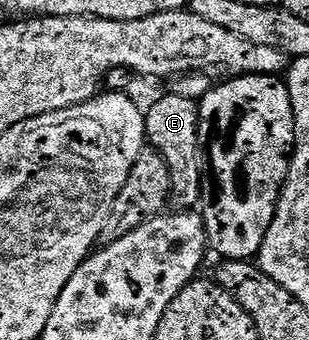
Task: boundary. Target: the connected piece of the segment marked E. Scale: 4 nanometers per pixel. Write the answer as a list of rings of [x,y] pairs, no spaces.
[[[166,94],[146,109],[147,139],[160,152],[171,171],[173,204],[179,210],[191,210],[202,201],[205,187],[205,144],[199,135],[199,106],[189,98]]]

